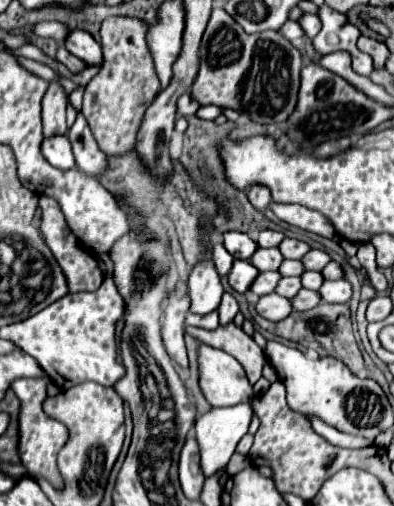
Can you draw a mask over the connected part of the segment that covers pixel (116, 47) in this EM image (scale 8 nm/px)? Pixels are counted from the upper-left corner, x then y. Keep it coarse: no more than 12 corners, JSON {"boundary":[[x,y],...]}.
{"boundary":[[108,16],[82,114],[108,156],[136,150],[160,80],[150,26]]}

